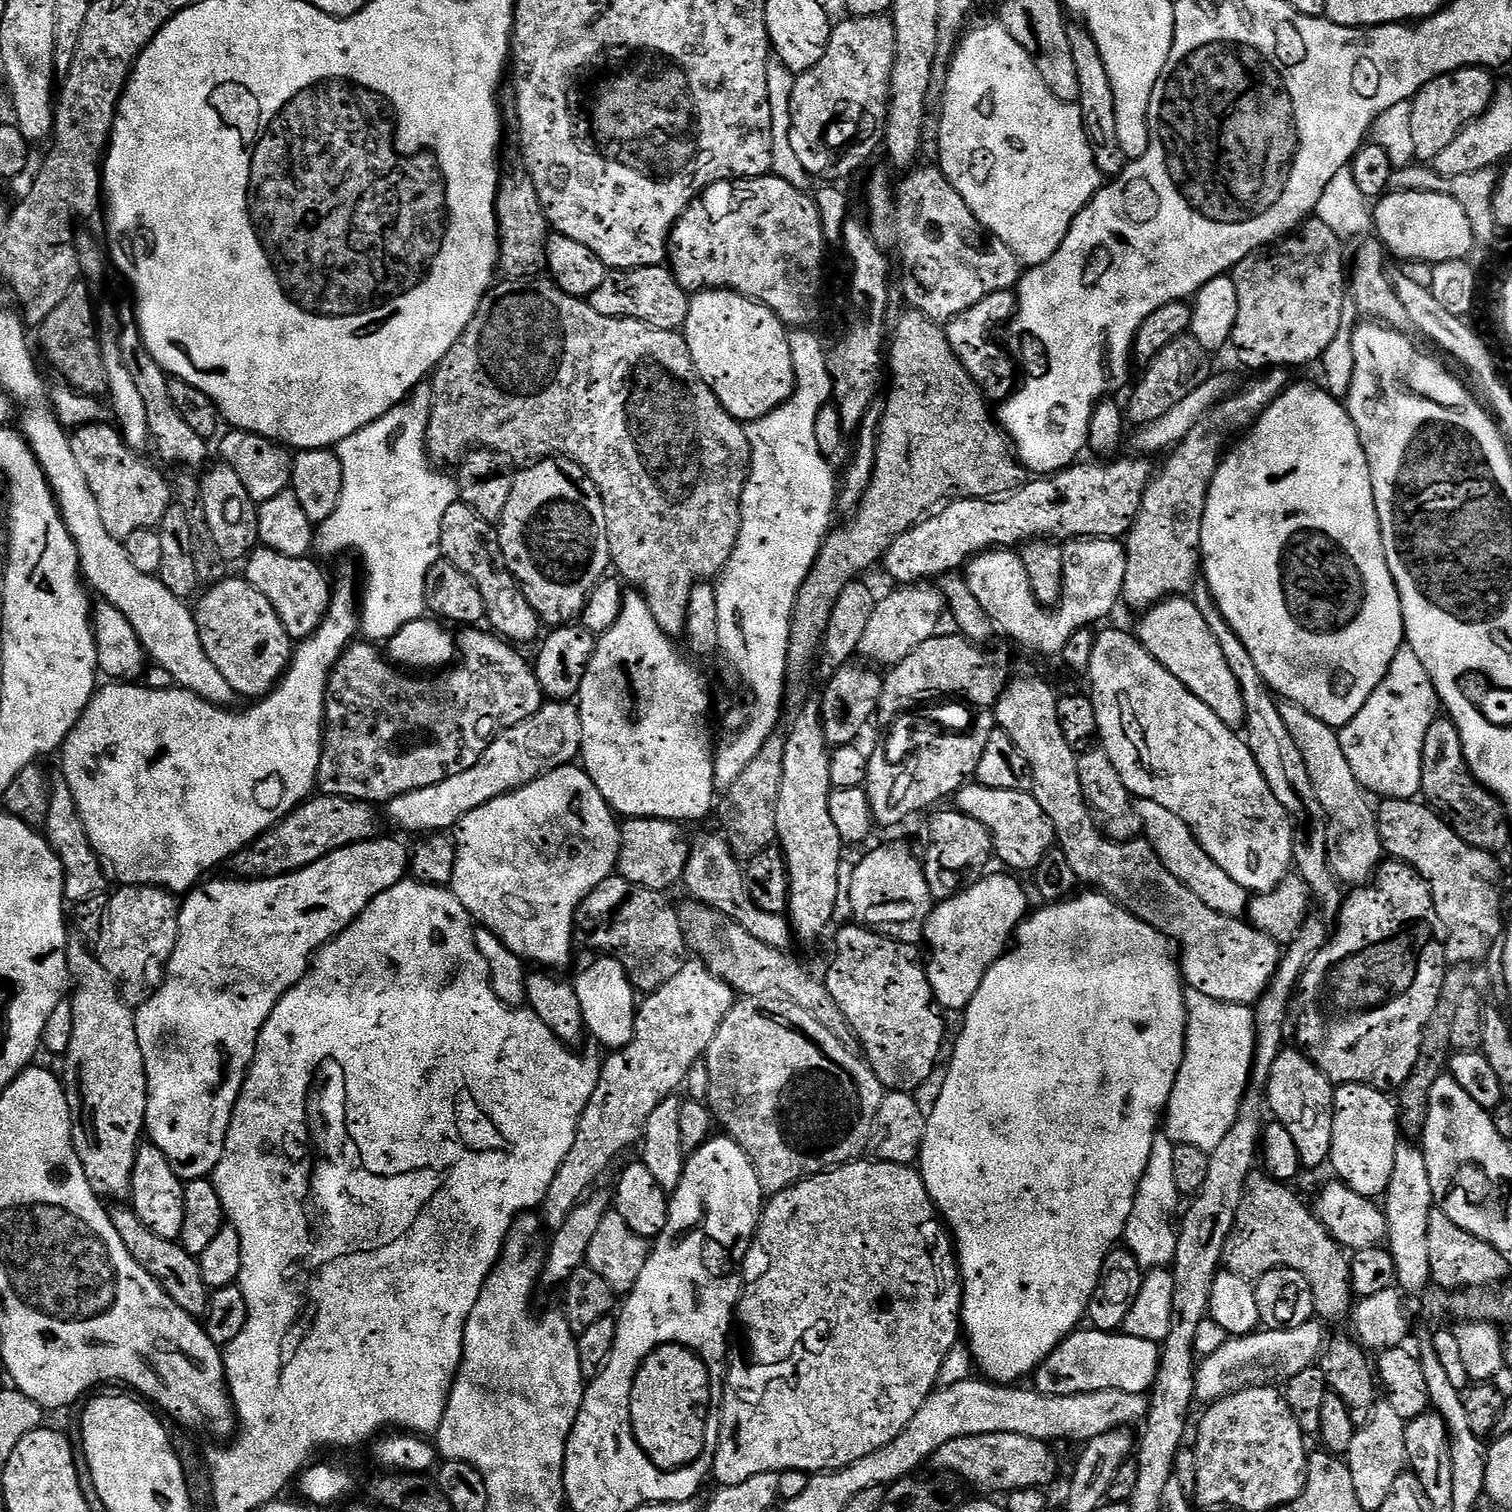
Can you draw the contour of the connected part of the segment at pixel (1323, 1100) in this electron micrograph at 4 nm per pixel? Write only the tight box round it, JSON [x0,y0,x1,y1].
[1266,1047,1334,1169]

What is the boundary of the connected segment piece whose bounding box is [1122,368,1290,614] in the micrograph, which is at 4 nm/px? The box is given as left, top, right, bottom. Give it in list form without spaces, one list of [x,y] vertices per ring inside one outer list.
[[[1269,368],[1263,374],[1253,375],[1256,377],[1241,392],[1240,389],[1233,391],[1231,396],[1227,396],[1225,400],[1213,406],[1208,411],[1208,415],[1203,416],[1192,427],[1190,434],[1186,434],[1186,438],[1180,440],[1171,455],[1167,457],[1169,460],[1161,468],[1159,465],[1158,471],[1148,483],[1147,490],[1142,494],[1138,518],[1126,537],[1128,557],[1122,600],[1124,604],[1128,603],[1130,607],[1137,608],[1137,613],[1143,614],[1155,604],[1159,604],[1161,600],[1177,594],[1191,593],[1192,587],[1198,582],[1202,572],[1200,554],[1202,518],[1206,514],[1206,498],[1210,490],[1210,482],[1233,437],[1251,428],[1256,423],[1256,419],[1284,393],[1290,383],[1290,377],[1287,375],[1289,373],[1283,368]]]

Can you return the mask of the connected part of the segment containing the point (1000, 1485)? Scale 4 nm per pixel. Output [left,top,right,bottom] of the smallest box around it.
[930,1434,1056,1494]

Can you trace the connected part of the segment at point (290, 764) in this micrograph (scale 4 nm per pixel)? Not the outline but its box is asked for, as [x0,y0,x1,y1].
[62,580,359,894]

